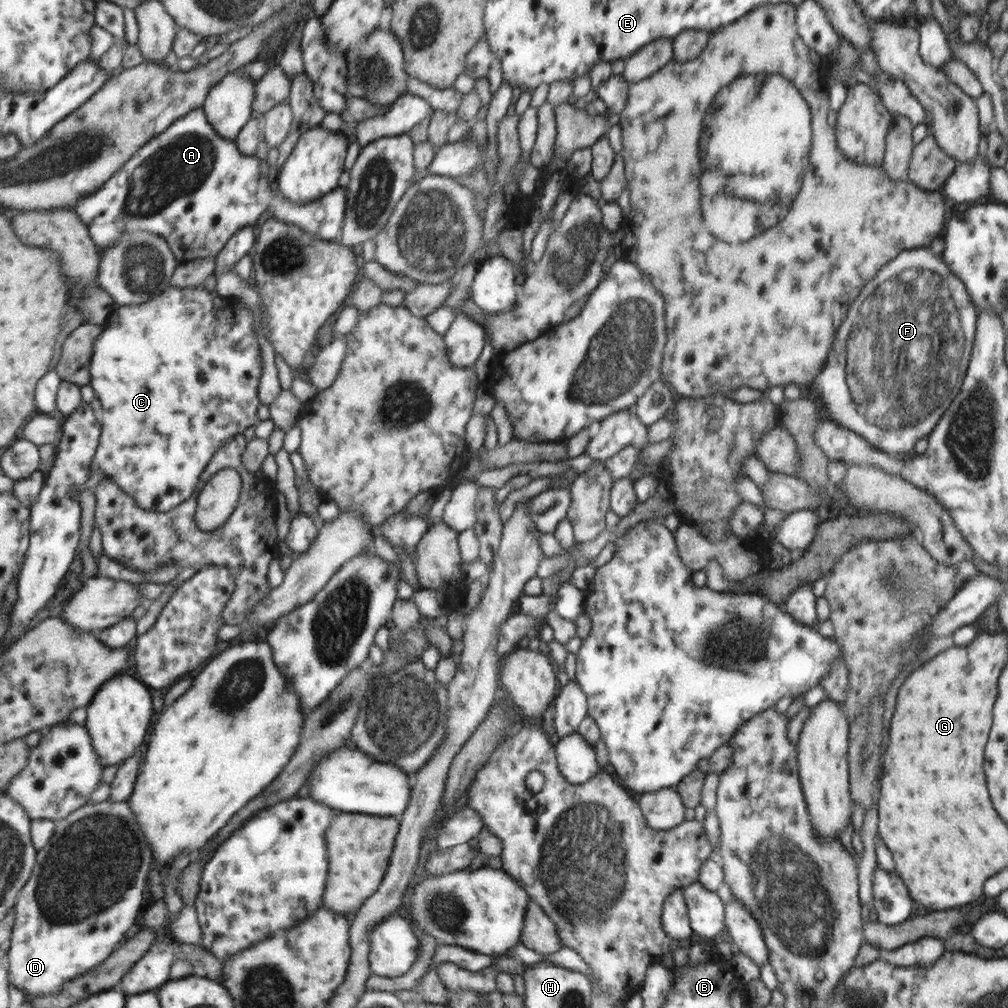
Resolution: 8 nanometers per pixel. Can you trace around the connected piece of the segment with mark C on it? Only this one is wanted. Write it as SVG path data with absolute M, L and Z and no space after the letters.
M173 286L171 290L165 290L163 294L157 295L157 298L153 298L145 304L117 306L112 316L105 322L105 330L97 337L91 361L92 379L90 386L94 389L95 397L102 404L102 422L104 425L99 448L95 453L93 463L91 463L93 474L101 470L106 477L115 480L120 488L123 488L129 496L133 496L139 506L147 511L165 513L177 508L196 492L201 475L208 468L213 455L221 449L221 445L225 445L237 433L247 430L248 426L255 427L261 422L259 407L262 402L259 398L259 386L263 369L265 369L265 360L263 360L259 334L255 330L255 318L239 298L221 297L216 290Z

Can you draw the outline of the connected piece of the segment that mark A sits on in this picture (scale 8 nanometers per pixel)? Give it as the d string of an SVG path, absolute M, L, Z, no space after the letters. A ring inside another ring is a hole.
M200 107L149 141L97 192L79 198L73 210L89 227L101 251L116 246L124 232L148 231L169 240L172 251L182 263L217 256L239 230L262 220L267 212L277 215L277 218L285 218L291 225L299 226L301 231L314 235L319 241L334 241L340 236L347 217L347 187L337 187L332 193L309 204L293 204L285 196L275 196L273 186L267 182L265 174L261 176L261 172L260 159L243 154L235 141L224 140Z

